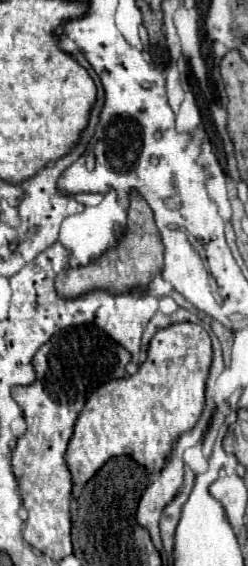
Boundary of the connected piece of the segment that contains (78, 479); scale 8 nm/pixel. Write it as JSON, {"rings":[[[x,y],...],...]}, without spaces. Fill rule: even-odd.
{"rings":[[[171,323],[165,329],[157,329],[149,343],[147,361],[139,367],[135,375],[113,379],[105,385],[101,385],[91,397],[87,399],[83,411],[79,413],[79,419],[75,423],[73,437],[69,441],[65,461],[73,475],[73,495],[79,495],[85,483],[95,475],[97,469],[103,467],[103,463],[111,457],[129,455],[137,463],[141,463],[149,473],[159,471],[165,463],[165,457],[173,449],[173,443],[177,437],[185,431],[189,431],[205,405],[205,379],[211,365],[211,339],[207,331],[201,325],[195,323]]]}

